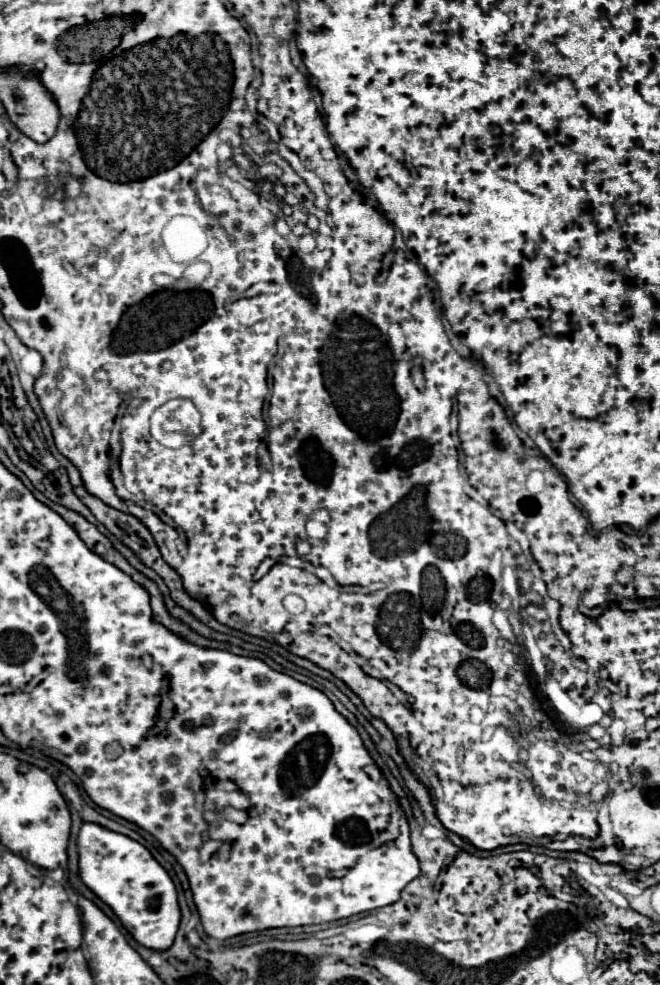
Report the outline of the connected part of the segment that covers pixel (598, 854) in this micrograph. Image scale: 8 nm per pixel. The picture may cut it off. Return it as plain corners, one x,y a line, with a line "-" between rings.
607,847
607,849
587,849
587,855
595,857
599,863
621,863
621,855
617,847

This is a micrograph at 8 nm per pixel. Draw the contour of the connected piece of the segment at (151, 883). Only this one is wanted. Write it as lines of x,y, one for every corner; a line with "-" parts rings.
83,823
77,839
79,847
79,877
81,881
119,917
123,927
137,943
165,951
173,945
181,911
177,891
167,871
155,857
137,841
113,833
97,823

